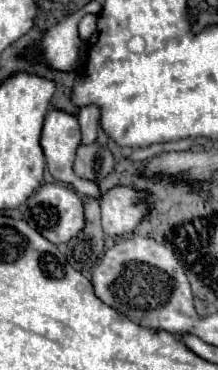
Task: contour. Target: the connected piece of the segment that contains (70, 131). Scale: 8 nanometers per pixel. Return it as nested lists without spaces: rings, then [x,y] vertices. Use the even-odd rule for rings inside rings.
[[[51,107],[45,117],[41,133],[41,147],[45,151],[47,167],[55,179],[71,183],[75,191],[97,199],[101,195],[99,189],[91,181],[79,179],[73,173],[73,159],[79,143],[81,143],[81,129],[77,117],[63,109]]]

